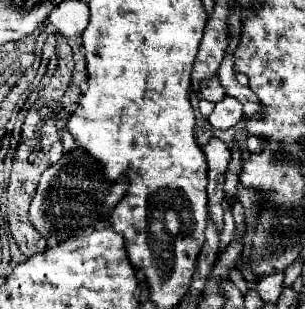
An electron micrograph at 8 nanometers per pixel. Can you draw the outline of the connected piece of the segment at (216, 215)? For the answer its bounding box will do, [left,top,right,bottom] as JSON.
[203,138,231,232]

